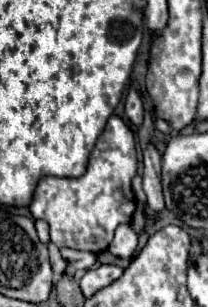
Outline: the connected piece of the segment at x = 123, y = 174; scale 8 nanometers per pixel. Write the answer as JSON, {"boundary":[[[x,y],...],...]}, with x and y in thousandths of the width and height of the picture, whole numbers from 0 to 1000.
{"boundary":[[[538,375],[510,420],[471,446],[413,564],[385,583],[192,583],[163,655],[144,661],[144,694],[163,713],[212,713],[240,733],[240,772],[269,805],[394,811],[471,831],[519,811],[558,739],[635,720],[635,700],[654,687],[635,583],[654,577],[654,564],[663,518],[644,433],[587,381]]]}

